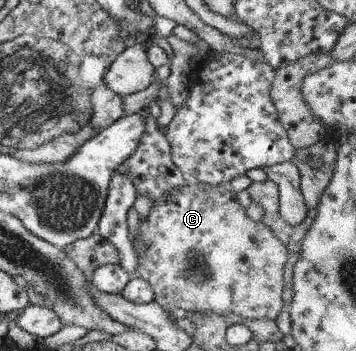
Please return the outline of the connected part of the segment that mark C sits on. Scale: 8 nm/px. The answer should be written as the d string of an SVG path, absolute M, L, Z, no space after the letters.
M189 180L183 189L169 193L165 201L153 203L147 217L139 220L135 242L143 245L143 251L136 253L135 276L149 285L153 300L166 313L169 309L181 309L185 313L234 314L247 319L275 321L279 317L285 307L281 293L287 251L269 228L245 215L245 210L235 198L228 184L211 186Z

